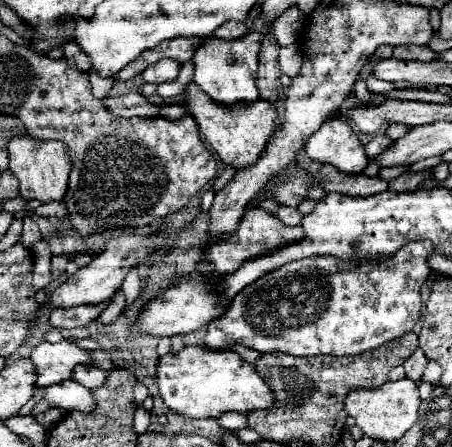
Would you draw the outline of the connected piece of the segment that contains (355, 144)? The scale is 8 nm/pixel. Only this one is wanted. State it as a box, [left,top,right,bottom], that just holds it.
[305,117,369,173]

